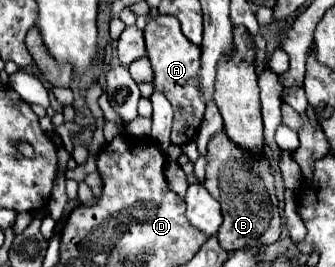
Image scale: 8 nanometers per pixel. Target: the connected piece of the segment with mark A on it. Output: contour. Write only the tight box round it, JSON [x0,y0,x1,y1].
[145,16,205,146]

